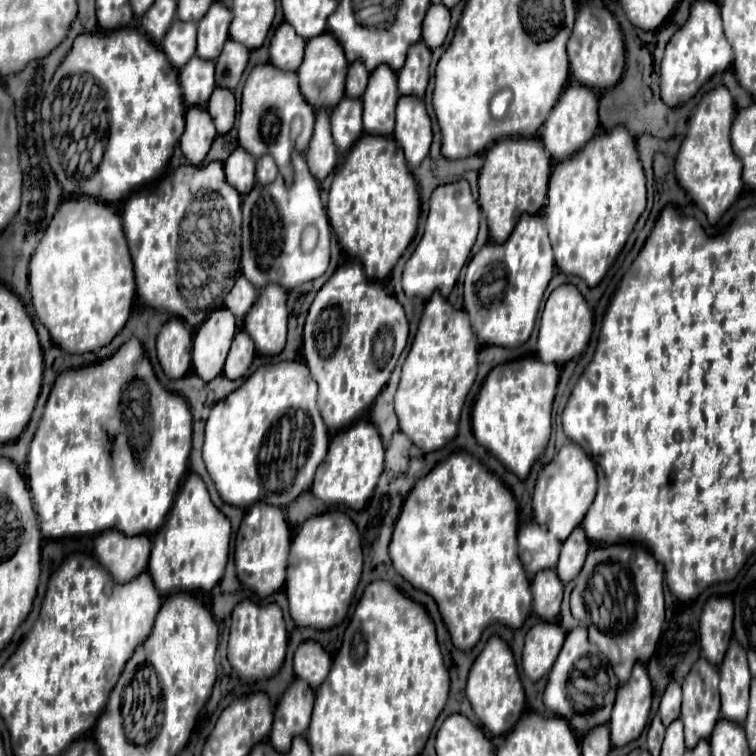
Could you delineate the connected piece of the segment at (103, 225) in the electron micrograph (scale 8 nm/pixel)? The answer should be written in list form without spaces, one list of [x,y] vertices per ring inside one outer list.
[[[80,197],[80,199],[68,199],[64,201],[60,207],[58,207],[58,213],[54,215],[54,219],[50,221],[48,229],[44,231],[44,237],[40,241],[40,245],[36,247],[34,255],[32,255],[32,261],[30,261],[30,295],[31,304],[34,305],[34,311],[40,319],[40,323],[50,331],[50,337],[52,341],[68,351],[68,353],[90,353],[90,351],[96,351],[104,345],[108,345],[126,325],[128,317],[130,317],[130,311],[132,311],[132,301],[134,301],[134,293],[136,293],[136,283],[134,283],[134,265],[132,265],[132,257],[130,257],[130,251],[128,251],[128,243],[126,243],[126,235],[124,235],[124,229],[122,229],[122,219],[120,215],[110,209],[108,205],[104,203],[98,203],[90,197]]]

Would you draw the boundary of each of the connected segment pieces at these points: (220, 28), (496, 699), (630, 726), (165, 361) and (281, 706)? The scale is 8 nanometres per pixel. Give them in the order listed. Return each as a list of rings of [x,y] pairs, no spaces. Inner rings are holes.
[[[212,3],[204,19],[198,23],[198,49],[196,55],[206,61],[216,61],[224,43],[228,41],[228,23],[232,21],[232,11],[222,3]]]
[[[490,637],[480,657],[474,661],[468,675],[466,697],[476,713],[478,723],[494,737],[510,733],[524,713],[524,689],[516,671],[516,663],[510,647],[500,637]]]
[[[636,663],[630,681],[622,685],[616,695],[610,719],[610,735],[614,747],[624,747],[640,737],[640,733],[648,723],[650,705],[652,705],[652,687],[648,673],[642,663]]]
[[[170,319],[156,341],[158,361],[168,379],[182,379],[190,371],[192,353],[192,329],[180,321]]]
[[[294,679],[292,685],[286,689],[276,707],[276,719],[270,733],[270,745],[276,747],[276,751],[288,751],[292,739],[306,733],[312,717],[314,697],[314,689],[308,687],[308,683],[304,683],[302,679]]]

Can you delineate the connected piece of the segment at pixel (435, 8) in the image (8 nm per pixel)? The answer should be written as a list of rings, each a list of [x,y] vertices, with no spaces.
[[[430,5],[422,23],[422,41],[430,49],[444,45],[450,31],[450,11],[444,5]]]

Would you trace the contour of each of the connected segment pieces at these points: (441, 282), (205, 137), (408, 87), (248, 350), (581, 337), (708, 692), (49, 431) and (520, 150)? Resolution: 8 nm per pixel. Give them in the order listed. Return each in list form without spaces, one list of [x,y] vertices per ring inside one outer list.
[[[468,181],[450,183],[434,191],[434,199],[430,199],[430,213],[424,237],[404,267],[402,289],[406,297],[430,299],[434,291],[440,291],[444,297],[450,295],[476,243],[478,223],[480,223],[480,207],[472,197]]]
[[[190,107],[186,111],[186,129],[180,139],[180,149],[190,165],[200,165],[216,137],[214,123],[206,109]]]
[[[420,41],[408,51],[404,69],[398,73],[398,93],[422,99],[430,81],[430,49]]]
[[[238,331],[224,365],[224,375],[228,379],[244,377],[252,359],[254,359],[254,343],[246,331]]]
[[[562,285],[546,301],[542,321],[540,321],[540,333],[538,333],[538,359],[542,363],[558,363],[564,365],[570,359],[578,357],[590,341],[593,327],[592,309],[584,301],[584,297],[578,293],[574,285]]]
[[[700,659],[692,671],[688,673],[688,677],[682,683],[682,723],[684,723],[684,735],[686,735],[686,747],[692,749],[696,747],[696,743],[700,739],[710,739],[712,729],[716,725],[716,721],[720,719],[720,693],[718,693],[718,681],[720,681],[720,673],[718,667],[710,665],[706,659]]]
[[[130,339],[110,359],[104,359],[98,365],[88,365],[82,369],[64,371],[56,379],[56,383],[50,391],[44,415],[40,419],[40,425],[36,429],[36,435],[32,439],[30,453],[28,453],[28,485],[30,485],[32,503],[36,507],[36,515],[40,519],[42,535],[46,539],[62,539],[62,537],[72,537],[72,535],[96,535],[96,533],[108,531],[108,529],[122,531],[124,535],[154,535],[162,527],[162,523],[174,503],[174,497],[178,493],[178,487],[180,487],[184,475],[188,473],[190,449],[192,449],[190,407],[184,397],[174,395],[160,385],[160,381],[154,375],[152,365],[150,365],[150,359],[146,357],[146,351],[142,349],[142,343],[138,339]]]
[[[502,139],[484,155],[484,167],[478,177],[478,201],[486,213],[490,239],[494,243],[504,243],[508,239],[522,213],[536,215],[542,211],[550,179],[548,165],[552,173],[552,163],[542,143],[536,139]]]

